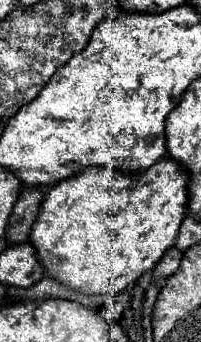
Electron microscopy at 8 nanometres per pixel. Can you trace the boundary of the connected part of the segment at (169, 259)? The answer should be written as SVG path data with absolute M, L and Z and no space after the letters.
M177 246L169 248L169 252L159 260L159 264L157 264L157 266L155 266L155 270L153 270L155 280L171 276L171 274L179 268L179 260L181 260L181 256L183 256L183 252L181 252Z

